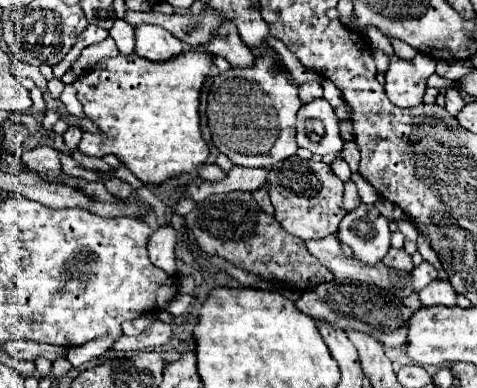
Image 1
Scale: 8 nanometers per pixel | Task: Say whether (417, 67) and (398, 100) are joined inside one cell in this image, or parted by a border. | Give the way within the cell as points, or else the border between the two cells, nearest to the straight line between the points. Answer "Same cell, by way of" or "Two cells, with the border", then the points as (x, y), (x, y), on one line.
Same cell, by way of (414, 77), (409, 84), (411, 95)

